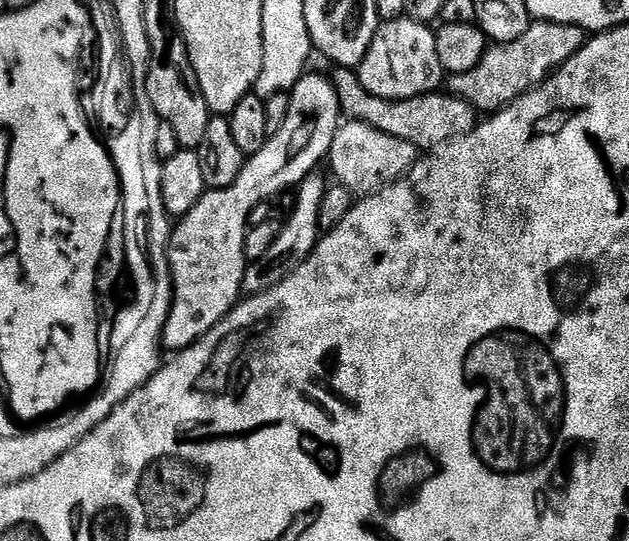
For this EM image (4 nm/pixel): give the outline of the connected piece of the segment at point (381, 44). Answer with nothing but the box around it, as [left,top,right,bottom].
[356,16,444,102]

